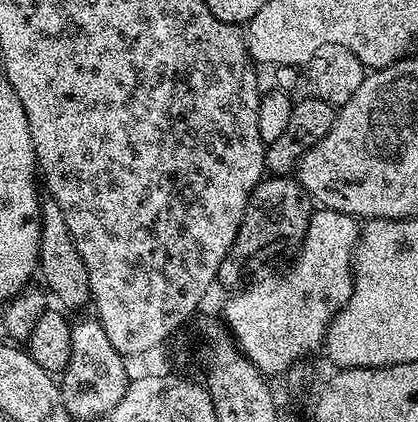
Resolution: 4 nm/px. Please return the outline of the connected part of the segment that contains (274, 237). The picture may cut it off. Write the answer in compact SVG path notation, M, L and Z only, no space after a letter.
M267 175L252 190L252 194L248 198L246 213L234 239L235 245L228 250L228 254L220 262L217 283L230 288L229 290L237 289L243 283L241 256L250 256L253 252L260 251L261 248L272 247L273 244L297 245L304 238L304 234L308 230L310 215L315 211L315 201L306 191L306 187L293 175Z

